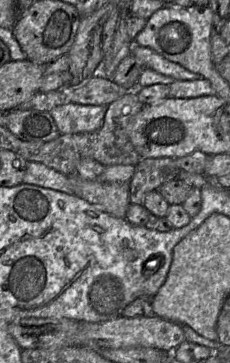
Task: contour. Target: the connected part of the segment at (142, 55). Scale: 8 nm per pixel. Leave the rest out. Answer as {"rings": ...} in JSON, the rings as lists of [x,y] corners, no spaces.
{"rings":[[[131,41],[130,54],[145,69],[152,69],[165,76],[179,80],[200,80],[204,79],[201,75],[193,73],[181,65],[165,59],[155,51],[133,44]]]}

